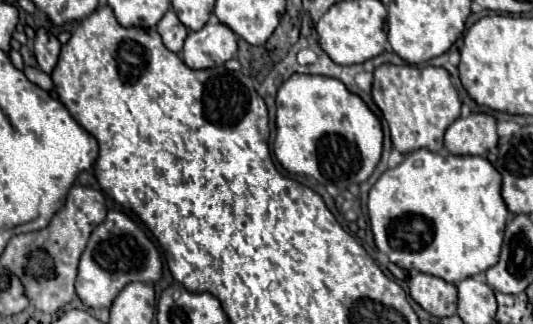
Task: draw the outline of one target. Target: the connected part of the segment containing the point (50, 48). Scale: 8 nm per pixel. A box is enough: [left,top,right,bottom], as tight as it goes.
[34,30,60,74]

